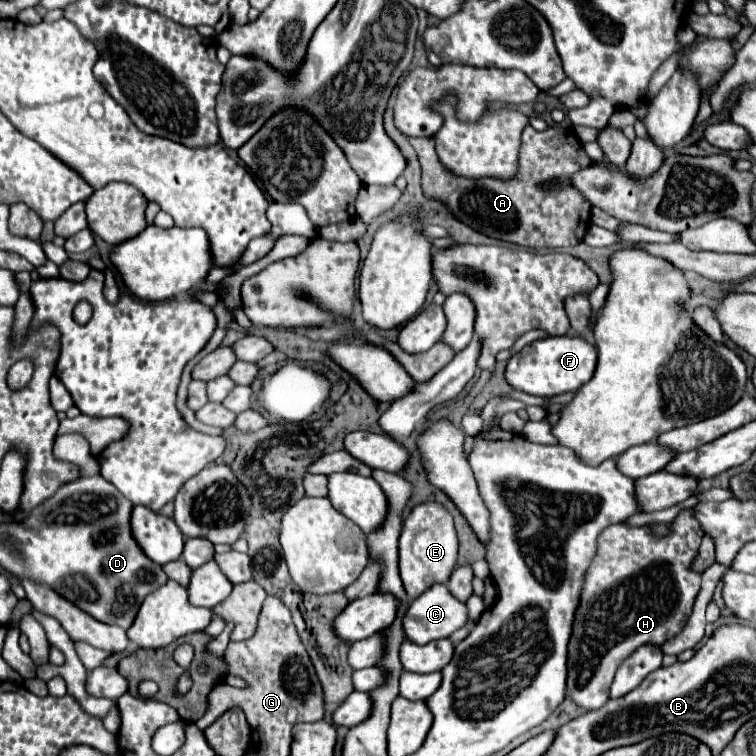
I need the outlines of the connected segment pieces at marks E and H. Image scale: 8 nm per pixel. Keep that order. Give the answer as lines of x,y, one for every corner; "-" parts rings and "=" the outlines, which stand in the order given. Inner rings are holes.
422,503
406,517
400,533
400,577
410,599
436,583
448,583
458,557
458,539
452,515
440,503
=
682,509
670,523
666,535
656,535
650,525
610,525
598,535
596,555
584,575
584,587
568,643
568,695
578,705
584,709
602,707
608,701
610,683
624,657
630,657
642,645
662,645
684,629
702,583
702,573
692,569
702,535
704,531
692,515
692,509

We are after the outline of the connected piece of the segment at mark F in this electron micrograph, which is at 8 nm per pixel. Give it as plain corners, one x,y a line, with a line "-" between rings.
562,335
562,337
544,337
522,351
514,353
506,365
506,381
510,387
538,395
538,397
554,397
568,391
576,391
582,387
596,369
596,347
590,345
584,337

